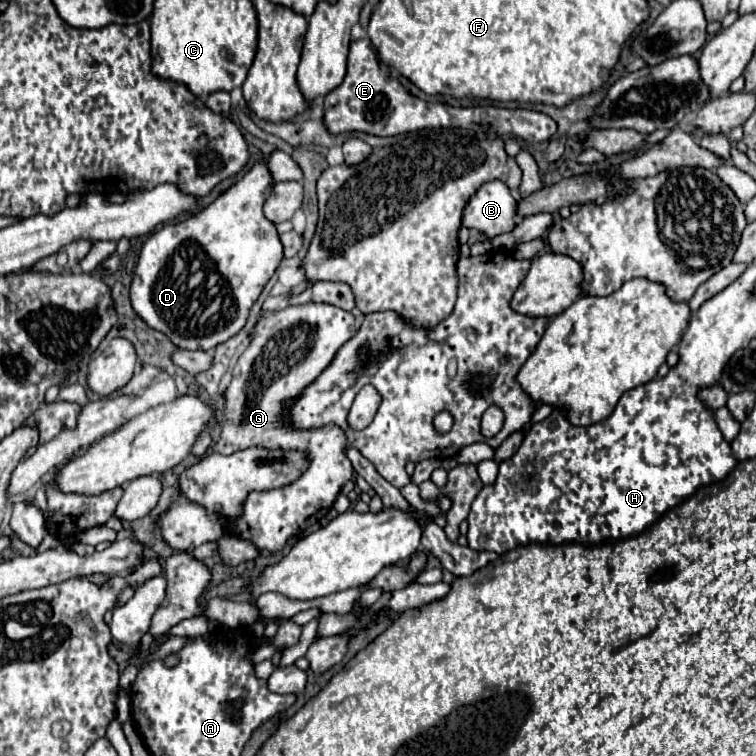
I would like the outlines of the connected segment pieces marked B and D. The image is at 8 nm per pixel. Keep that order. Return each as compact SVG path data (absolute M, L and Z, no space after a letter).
M489 181L477 189L463 211L463 225L483 231L493 239L515 229L517 201L501 181Z
M259 161L239 183L229 187L209 207L187 217L185 221L163 225L143 243L131 283L131 305L151 329L165 333L179 349L209 351L237 335L247 323L251 305L257 301L263 287L273 277L279 261L283 259L279 233L275 225L263 215L263 203L271 189L273 179L267 163Z

